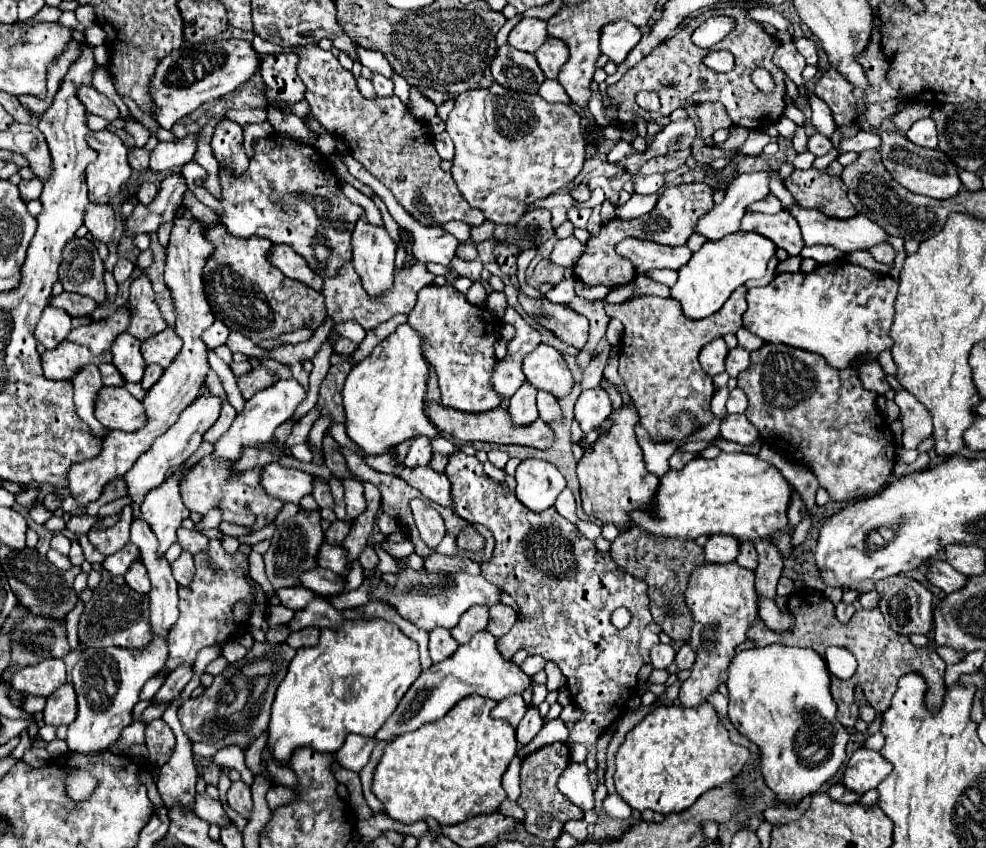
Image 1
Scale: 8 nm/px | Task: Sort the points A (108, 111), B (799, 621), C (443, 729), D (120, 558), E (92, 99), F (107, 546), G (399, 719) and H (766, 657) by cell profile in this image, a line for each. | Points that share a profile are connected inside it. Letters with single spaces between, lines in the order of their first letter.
A E
B
C
D
F
G
H

